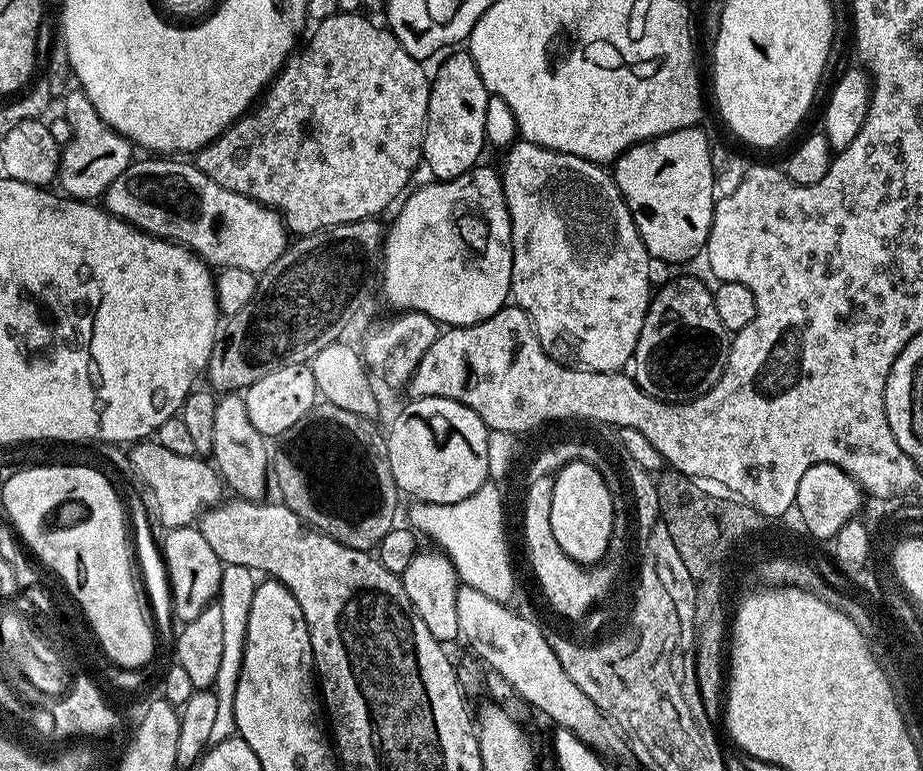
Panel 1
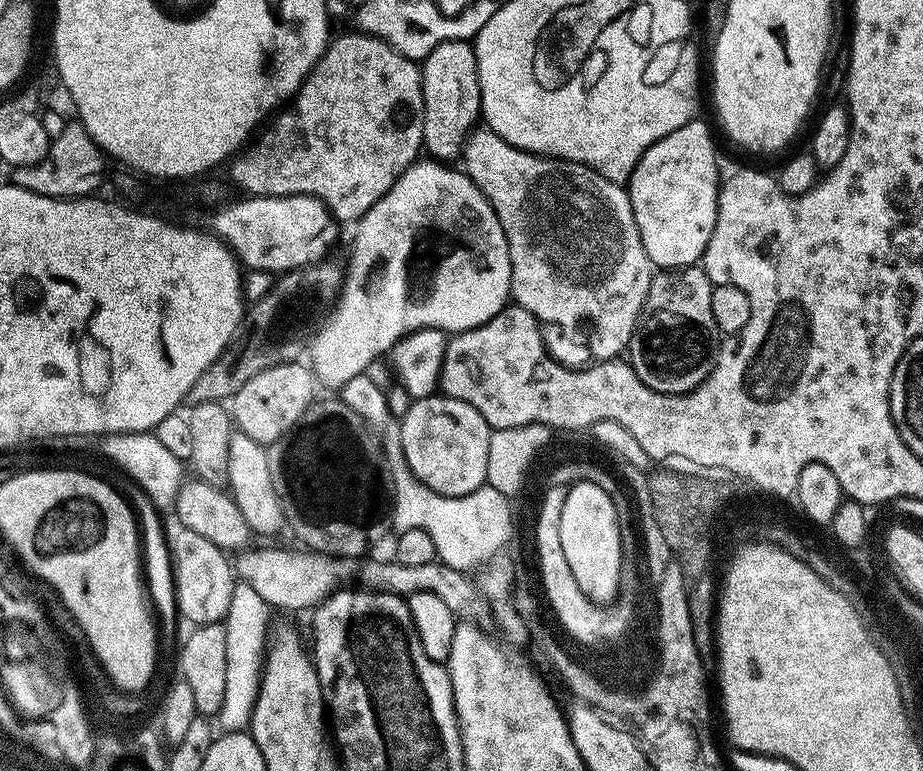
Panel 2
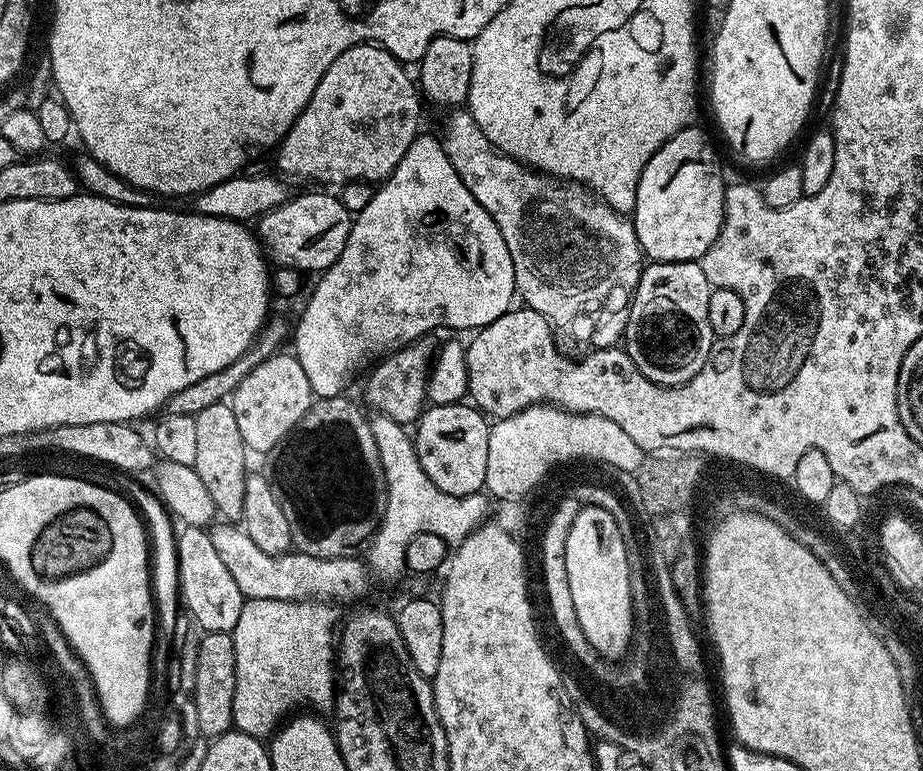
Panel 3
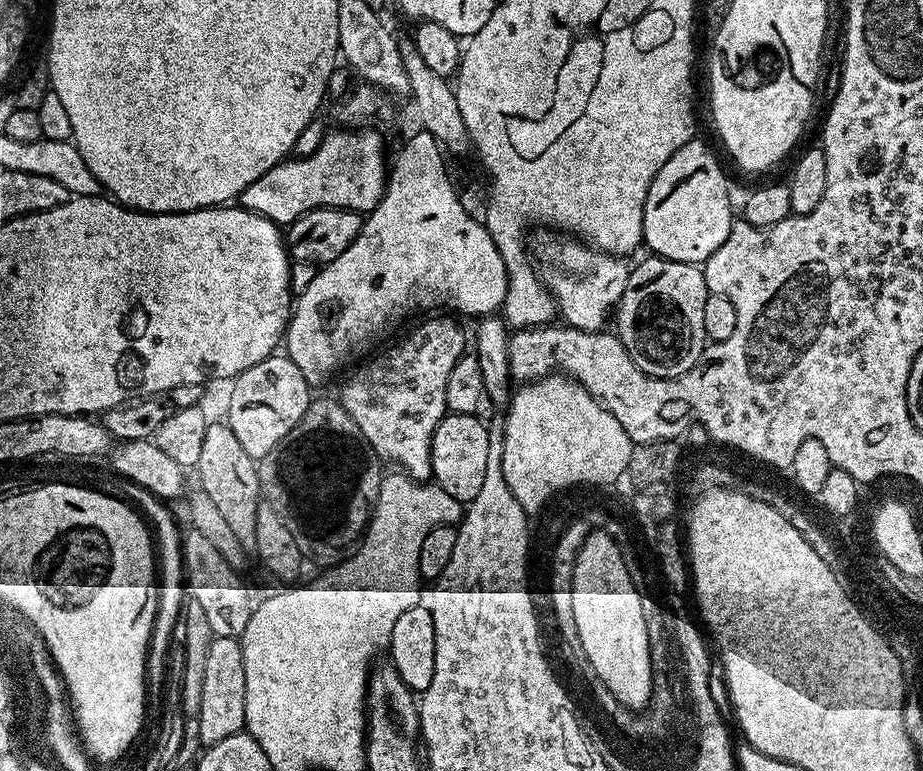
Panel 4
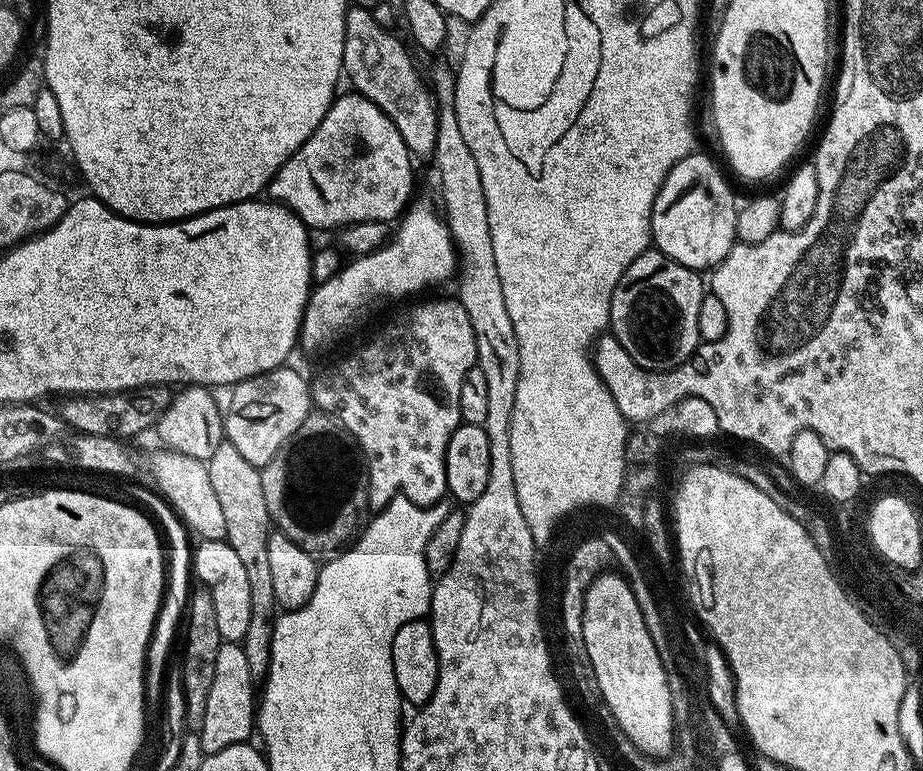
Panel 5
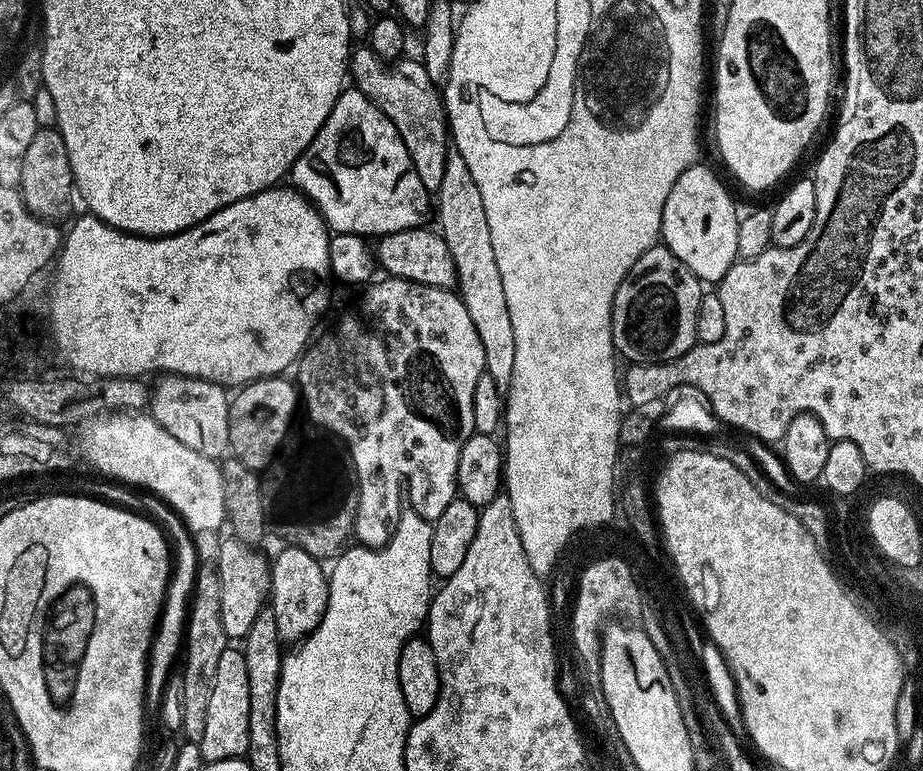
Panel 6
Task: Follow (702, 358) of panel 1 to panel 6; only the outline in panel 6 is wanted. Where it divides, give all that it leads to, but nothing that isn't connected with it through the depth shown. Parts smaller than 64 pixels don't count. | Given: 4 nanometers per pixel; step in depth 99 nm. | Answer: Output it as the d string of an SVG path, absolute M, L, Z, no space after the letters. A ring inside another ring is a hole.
M657 246L646 250L626 274L614 294L612 307L612 341L617 353L633 364L665 364L668 360L686 354L697 343L695 319L702 295L702 282L670 249Z

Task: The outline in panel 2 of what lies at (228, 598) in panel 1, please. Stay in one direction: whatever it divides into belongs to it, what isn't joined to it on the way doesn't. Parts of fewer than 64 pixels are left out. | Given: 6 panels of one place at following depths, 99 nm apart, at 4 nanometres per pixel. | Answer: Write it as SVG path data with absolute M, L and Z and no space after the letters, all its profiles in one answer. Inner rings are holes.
M237 582L230 598L230 610L222 623L226 630L226 694L218 723L224 732L242 732L252 723L256 692L260 689L260 674L264 670L264 654L270 631L268 603L258 598L249 584Z

